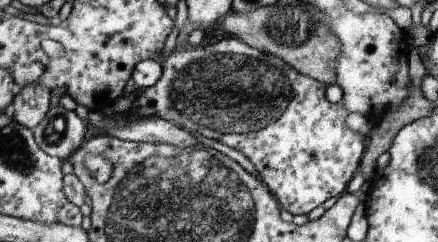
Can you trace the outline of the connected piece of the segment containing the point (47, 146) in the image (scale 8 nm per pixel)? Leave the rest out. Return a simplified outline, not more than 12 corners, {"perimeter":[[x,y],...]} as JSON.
{"perimeter":[[58,104],[33,131],[48,155],[67,160],[87,129],[76,112]]}

